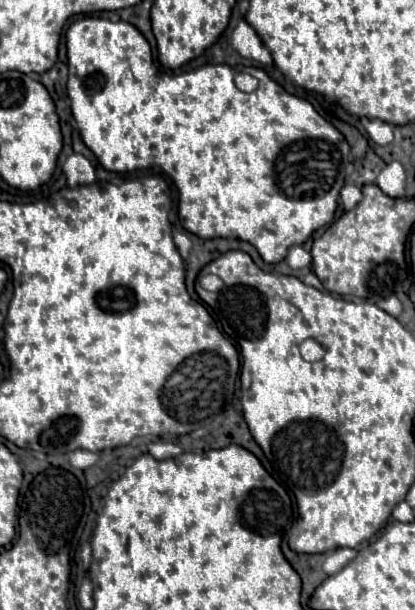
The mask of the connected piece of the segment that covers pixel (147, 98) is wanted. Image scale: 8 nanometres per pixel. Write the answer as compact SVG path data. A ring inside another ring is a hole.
M93 16L80 18L70 24L70 28L66 32L66 56L68 56L68 86L66 86L66 90L68 90L68 98L70 98L70 110L72 110L72 116L78 124L78 132L84 140L84 144L94 152L94 156L104 166L104 170L110 170L110 172L134 172L134 170L160 166L178 188L178 218L180 218L180 224L188 232L192 232L204 240L232 236L232 238L250 242L258 250L258 254L262 256L264 262L274 264L274 262L284 260L290 246L304 244L316 230L320 230L322 226L332 222L336 206L338 206L338 194L340 194L340 188L344 186L344 178L346 178L346 166L350 162L348 144L346 144L344 136L334 126L330 126L314 110L314 106L308 100L288 94L264 70L244 68L244 72L248 72L250 76L254 76L258 80L258 90L254 90L250 94L240 92L236 88L234 76L238 72L236 72L236 68L232 68L228 64L202 66L194 72L170 74L170 72L160 70L154 64L146 38L132 24L110 22L110 20L102 20L100 17Z

